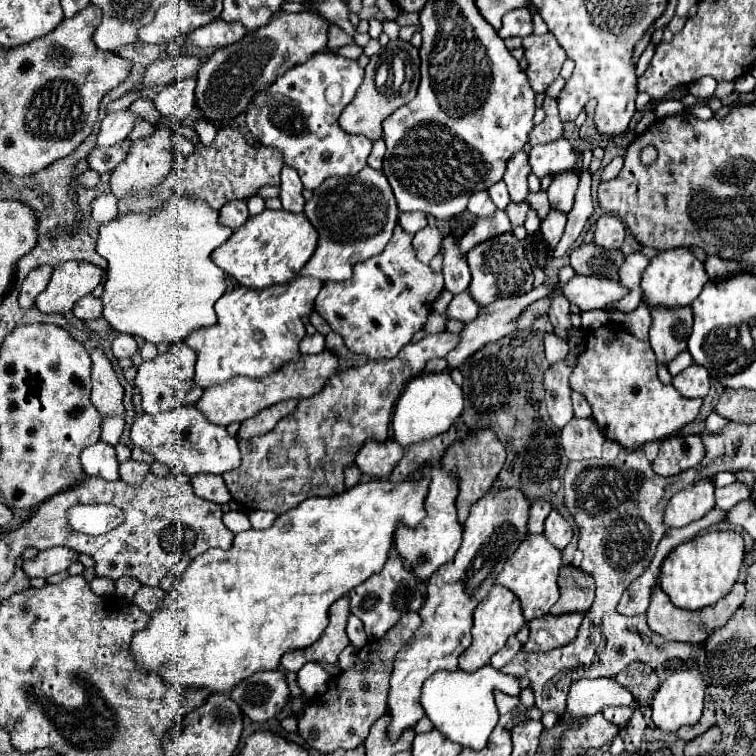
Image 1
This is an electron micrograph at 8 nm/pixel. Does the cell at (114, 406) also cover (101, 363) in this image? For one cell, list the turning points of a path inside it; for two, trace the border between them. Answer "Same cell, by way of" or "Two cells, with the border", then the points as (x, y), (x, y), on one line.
Same cell, by way of (109, 385)

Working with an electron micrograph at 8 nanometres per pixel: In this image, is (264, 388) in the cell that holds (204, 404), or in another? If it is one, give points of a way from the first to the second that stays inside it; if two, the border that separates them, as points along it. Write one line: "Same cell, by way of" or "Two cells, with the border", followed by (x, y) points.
Same cell, by way of (260, 386)

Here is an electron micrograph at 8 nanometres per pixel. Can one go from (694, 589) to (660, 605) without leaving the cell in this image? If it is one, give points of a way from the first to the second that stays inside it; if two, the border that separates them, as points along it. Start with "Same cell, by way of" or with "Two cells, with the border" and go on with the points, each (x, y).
Two cells, with the border (658, 586), (667, 593), (675, 607), (689, 611), (698, 611), (699, 609), (716, 605), (731, 592), (731, 589), (738, 581)

